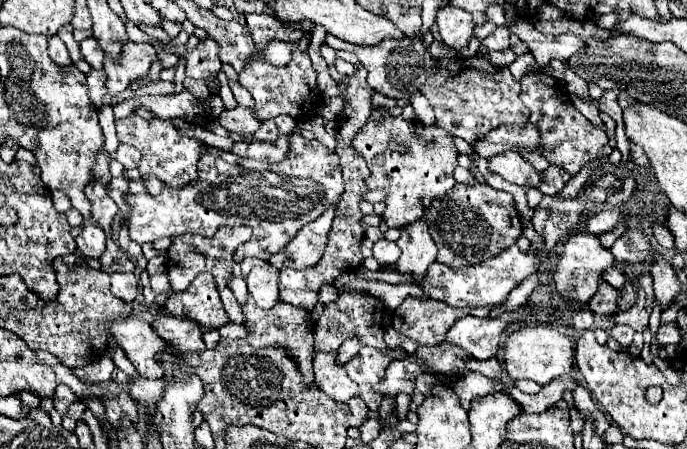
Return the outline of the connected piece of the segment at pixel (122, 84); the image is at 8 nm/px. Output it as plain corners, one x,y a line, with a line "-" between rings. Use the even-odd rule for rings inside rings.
126,42
122,46
122,54
118,60
104,58
104,72
108,74
106,98
112,98
116,92
126,90
134,80
146,76
154,60
156,50
148,44
136,44
136,42

